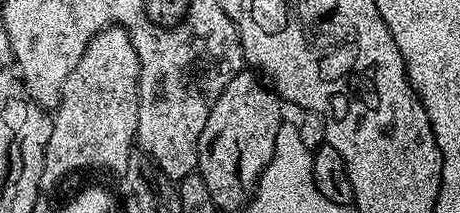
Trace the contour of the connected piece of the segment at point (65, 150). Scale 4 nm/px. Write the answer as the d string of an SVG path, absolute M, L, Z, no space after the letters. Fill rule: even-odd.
M110 25L98 31L90 40L82 60L66 76L60 89L60 105L54 111L50 140L44 153L44 167L40 177L41 187L48 188L59 178L93 166L96 170L127 171L128 162L134 157L134 143L138 128L138 100L140 99L140 57L123 26Z

